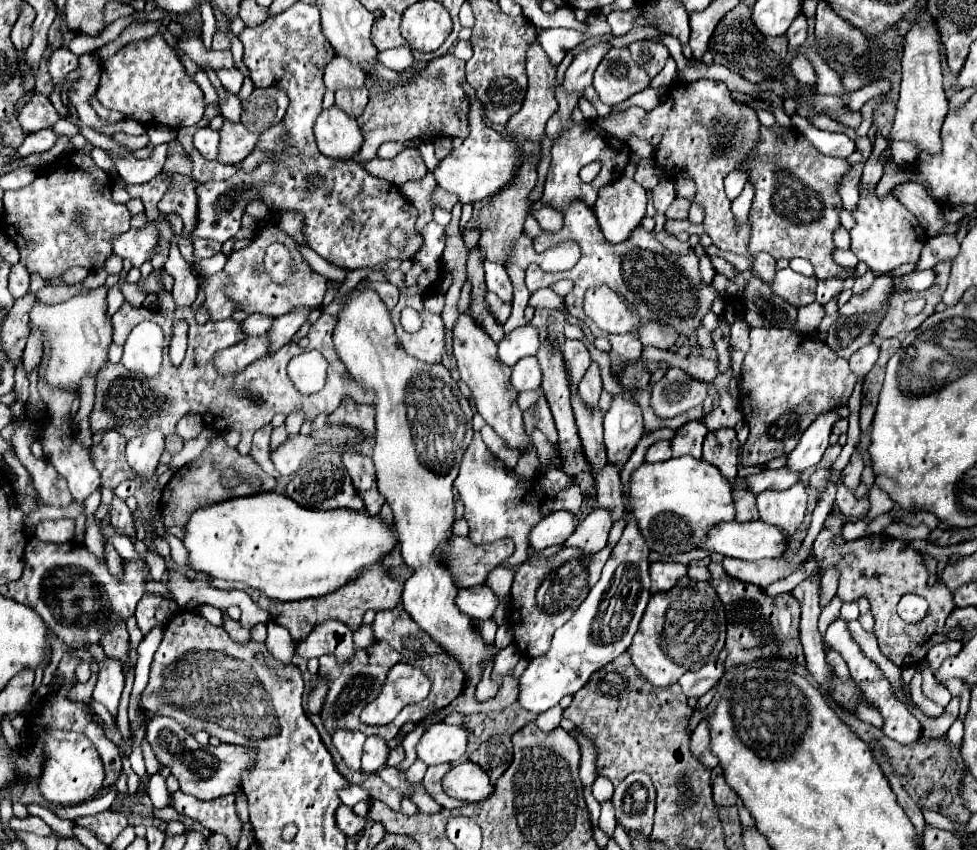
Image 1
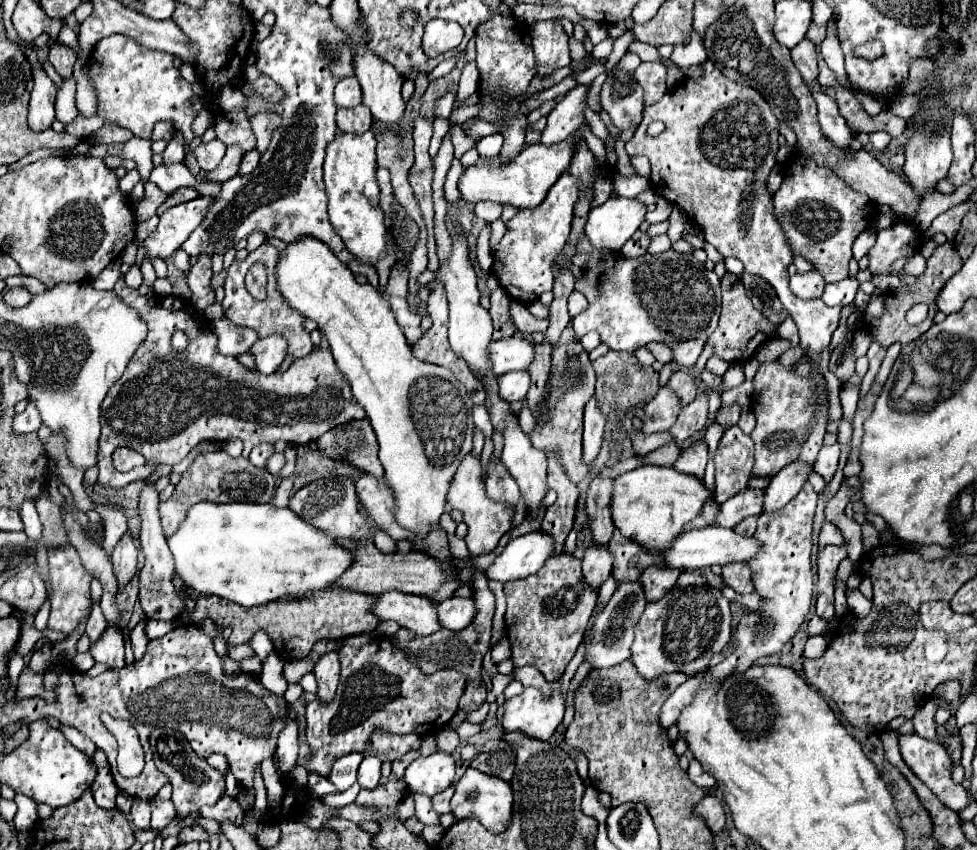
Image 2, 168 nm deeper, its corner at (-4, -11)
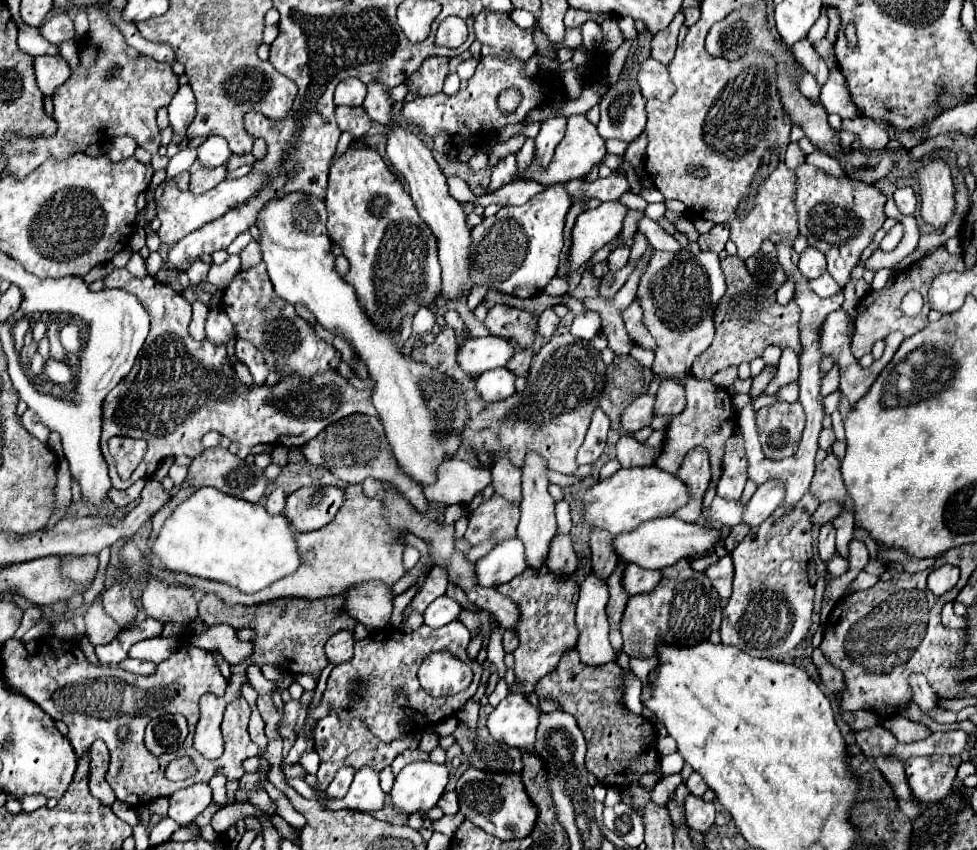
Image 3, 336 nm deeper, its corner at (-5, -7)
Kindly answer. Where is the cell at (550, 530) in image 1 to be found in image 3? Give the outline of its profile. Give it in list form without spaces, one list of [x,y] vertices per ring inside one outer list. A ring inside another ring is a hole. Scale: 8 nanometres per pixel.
[[[514,536],[494,546],[494,550],[476,562],[476,580],[480,586],[494,586],[520,576],[528,564],[524,562],[524,542]]]

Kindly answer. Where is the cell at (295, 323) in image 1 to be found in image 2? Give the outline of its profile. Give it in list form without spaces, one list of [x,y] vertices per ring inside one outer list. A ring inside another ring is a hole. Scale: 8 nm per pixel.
[[[269,336],[269,338],[257,340],[249,348],[249,354],[255,358],[257,372],[273,374],[285,358],[285,348],[287,348],[287,344],[281,336]]]

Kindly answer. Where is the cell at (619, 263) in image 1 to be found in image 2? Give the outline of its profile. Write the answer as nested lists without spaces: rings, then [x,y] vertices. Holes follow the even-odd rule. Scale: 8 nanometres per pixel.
[[[585,236],[579,240],[577,252],[589,252],[591,258],[585,266],[581,278],[577,278],[575,290],[583,292],[589,300],[589,308],[573,318],[575,336],[581,338],[589,330],[597,330],[601,340],[613,350],[633,350],[635,346],[645,346],[647,342],[663,342],[673,350],[673,362],[677,368],[689,368],[697,362],[703,344],[717,328],[717,320],[721,314],[721,288],[719,278],[713,270],[707,270],[693,254],[681,254],[675,250],[667,250],[659,256],[639,256],[639,258],[623,258],[621,254],[611,254],[607,250],[597,250],[587,244]]]

